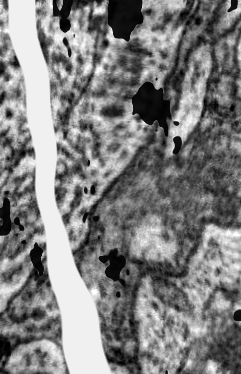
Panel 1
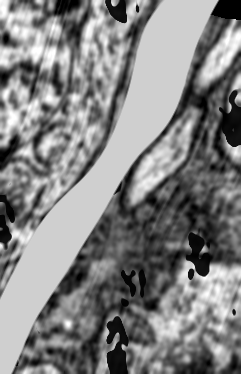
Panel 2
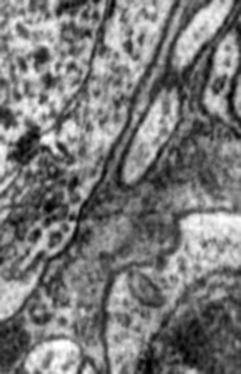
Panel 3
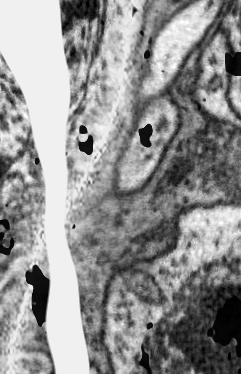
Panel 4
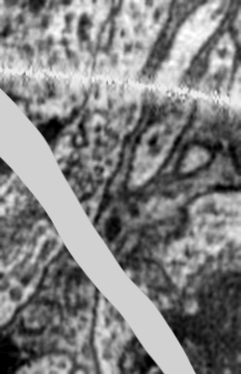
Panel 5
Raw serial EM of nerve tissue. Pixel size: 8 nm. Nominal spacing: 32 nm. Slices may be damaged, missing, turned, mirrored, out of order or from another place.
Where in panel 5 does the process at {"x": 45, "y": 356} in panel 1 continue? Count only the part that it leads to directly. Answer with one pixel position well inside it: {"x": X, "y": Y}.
{"x": 49, "y": 370}

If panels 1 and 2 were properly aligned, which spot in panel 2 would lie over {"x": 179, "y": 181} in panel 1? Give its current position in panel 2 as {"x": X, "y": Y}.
{"x": 155, "y": 217}

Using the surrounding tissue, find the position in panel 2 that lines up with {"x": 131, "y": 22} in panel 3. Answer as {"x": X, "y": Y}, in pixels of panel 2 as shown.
{"x": 103, "y": 29}

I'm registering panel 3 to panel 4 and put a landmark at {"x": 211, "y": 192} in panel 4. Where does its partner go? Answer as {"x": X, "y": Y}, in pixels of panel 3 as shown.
{"x": 205, "y": 194}

